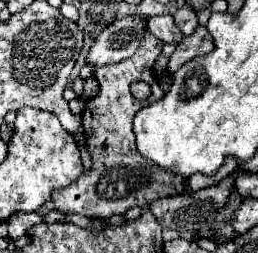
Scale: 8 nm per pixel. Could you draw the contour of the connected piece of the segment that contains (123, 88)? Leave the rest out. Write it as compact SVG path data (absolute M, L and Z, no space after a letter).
M146 33L142 39L138 51L116 65L104 65L94 71L94 77L100 83L100 91L94 99L86 101L84 105L84 135L90 143L90 155L92 155L92 167L90 171L82 173L78 181L70 183L66 189L56 189L52 193L52 201L58 211L62 213L80 213L86 217L110 217L110 215L124 215L130 207L140 207L146 203L152 203L160 197L176 195L180 193L180 187L184 179L180 175L172 175L158 165L154 165L150 159L144 159L134 143L132 133L132 119L138 111L138 99L130 93L132 81L144 81L150 85L152 95L150 101L156 101L164 95L164 91L158 87L152 65L162 51L162 41L156 39L152 33Z

